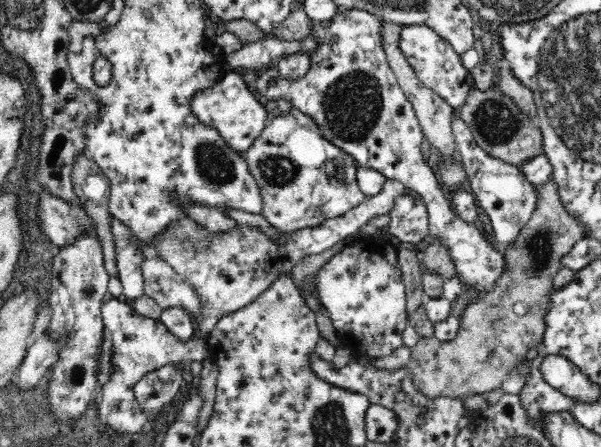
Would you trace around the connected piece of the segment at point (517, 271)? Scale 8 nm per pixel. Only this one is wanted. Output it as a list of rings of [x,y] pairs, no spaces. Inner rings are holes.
[[[546,183],[541,186],[538,205],[528,223],[522,228],[522,233],[518,236],[515,246],[506,247],[505,251],[510,254],[511,263],[514,264],[511,270],[500,279],[494,293],[484,297],[484,301],[474,299],[464,311],[460,335],[450,343],[442,343],[435,337],[432,339],[421,338],[413,347],[412,361],[408,363],[408,368],[412,369],[412,376],[415,383],[430,396],[438,395],[460,395],[492,391],[500,388],[502,377],[506,373],[511,373],[514,360],[518,355],[527,353],[528,345],[537,345],[541,341],[544,332],[544,313],[546,304],[549,303],[549,295],[555,289],[552,284],[552,277],[560,268],[558,259],[568,253],[574,241],[580,239],[580,226],[577,225],[562,203],[558,201],[556,195],[556,185]]]

